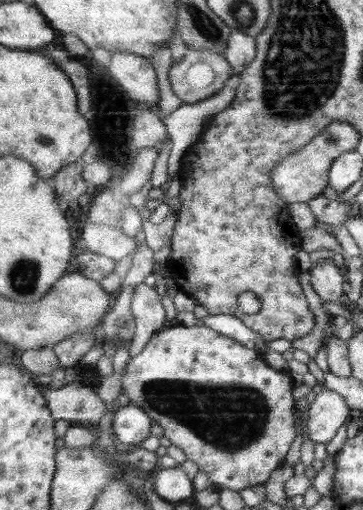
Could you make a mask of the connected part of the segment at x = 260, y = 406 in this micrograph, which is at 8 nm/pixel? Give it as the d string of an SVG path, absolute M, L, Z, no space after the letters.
M174 322L171 326L155 331L144 349L136 357L127 361L125 372L121 375L121 387L123 393L129 397L130 403L143 409L146 415L156 421L164 429L165 436L171 441L171 444L182 449L186 459L196 463L199 472L206 474L210 482L220 489L229 489L240 493L246 488L264 485L274 469L285 463L284 457L286 457L290 445L296 439L294 415L297 410L294 407L295 400L292 396L292 389L295 387L292 377L288 371L274 370L268 366L264 361L263 355L264 353L261 353L261 351L250 349L231 337L224 337L216 333L216 331L204 326L201 322L190 327Z

